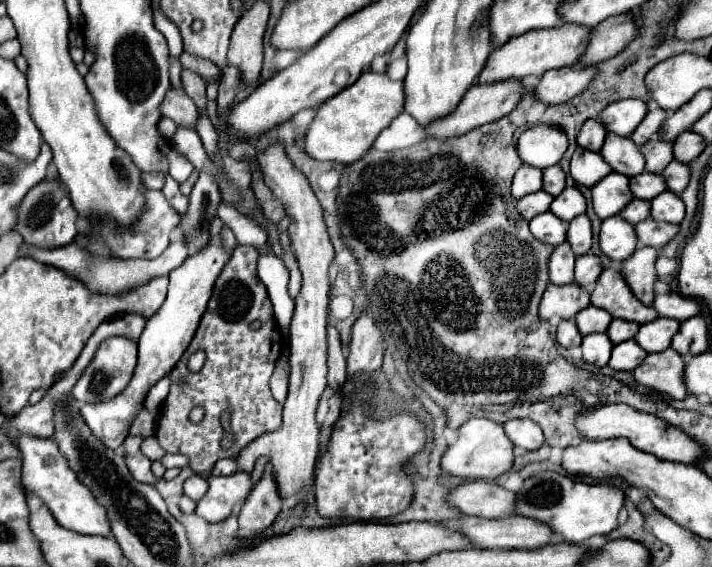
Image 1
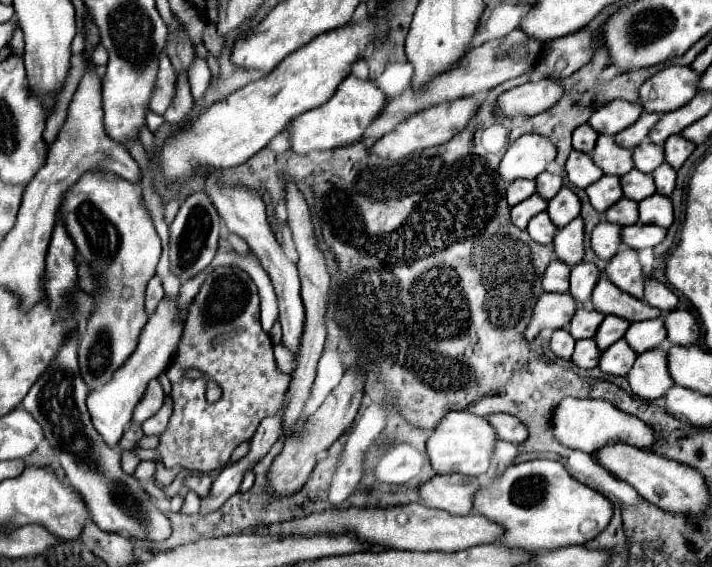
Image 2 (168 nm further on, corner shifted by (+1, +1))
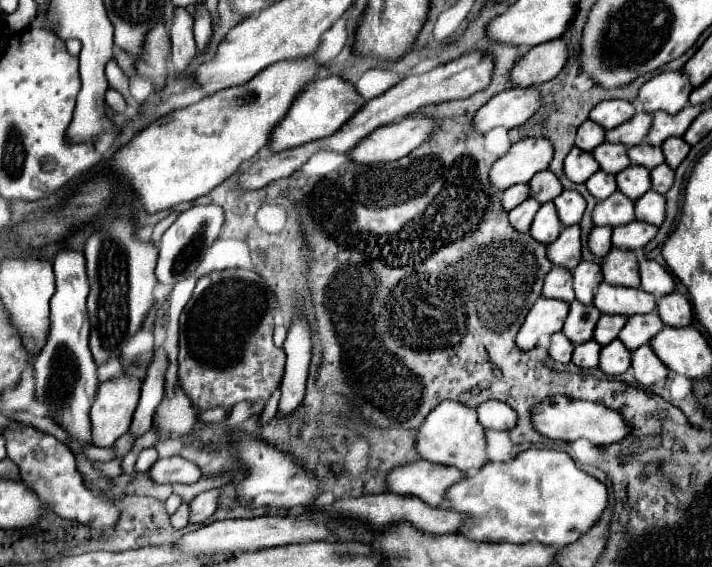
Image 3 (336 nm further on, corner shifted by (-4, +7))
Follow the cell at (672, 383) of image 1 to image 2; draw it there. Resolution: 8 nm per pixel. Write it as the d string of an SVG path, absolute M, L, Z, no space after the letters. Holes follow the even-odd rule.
M656 347L640 353L628 373L628 383L632 387L632 393L646 401L664 397L666 391L674 385L666 367L666 351Z

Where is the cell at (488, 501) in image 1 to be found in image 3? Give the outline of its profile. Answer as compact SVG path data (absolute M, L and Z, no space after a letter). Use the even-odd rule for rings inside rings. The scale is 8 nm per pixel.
M417 461L397 467L389 473L389 491L399 495L415 495L431 507L439 507L445 501L445 493L451 485L465 479L465 473L457 467L437 465L429 461Z

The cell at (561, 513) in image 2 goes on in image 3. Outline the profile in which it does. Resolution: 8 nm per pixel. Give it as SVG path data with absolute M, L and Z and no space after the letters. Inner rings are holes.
M527 449L519 453L509 463L487 463L475 475L465 477L463 481L455 483L447 491L445 507L471 513L471 519L461 527L461 535L467 535L475 541L489 541L489 543L529 543L539 541L545 545L565 547L579 537L583 537L593 523L601 517L607 509L607 489L595 477L583 473L573 459L563 451L553 449Z

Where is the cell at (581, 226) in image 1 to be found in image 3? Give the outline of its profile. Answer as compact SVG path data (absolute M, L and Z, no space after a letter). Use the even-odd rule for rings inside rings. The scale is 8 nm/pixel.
M565 227L561 235L547 245L547 257L553 261L553 265L565 265L573 271L577 263L581 263L581 227Z

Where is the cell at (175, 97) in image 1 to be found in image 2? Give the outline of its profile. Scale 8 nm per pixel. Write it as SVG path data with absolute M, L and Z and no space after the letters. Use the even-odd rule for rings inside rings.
M160 53L160 69L158 69L158 77L156 77L156 87L154 93L150 97L148 107L158 113L164 115L164 111L168 109L172 95L176 91L176 71L168 59L166 53Z

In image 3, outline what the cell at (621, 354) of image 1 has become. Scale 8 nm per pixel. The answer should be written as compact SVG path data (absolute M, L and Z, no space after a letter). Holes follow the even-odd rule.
M615 339L613 343L601 347L599 369L607 375L621 375L631 367L631 351L625 349L623 341Z

